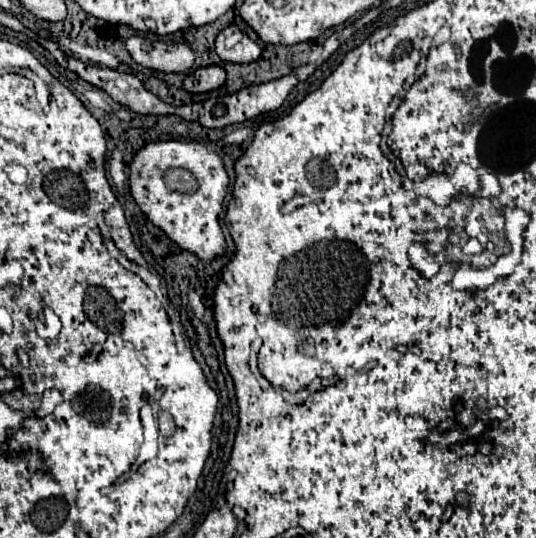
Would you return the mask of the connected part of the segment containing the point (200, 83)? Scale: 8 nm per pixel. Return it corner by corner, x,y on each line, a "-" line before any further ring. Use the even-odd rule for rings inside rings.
206,66
186,76
184,88
190,94
200,94
200,92
210,92
210,90
220,88
224,80
226,80
226,72
220,66

